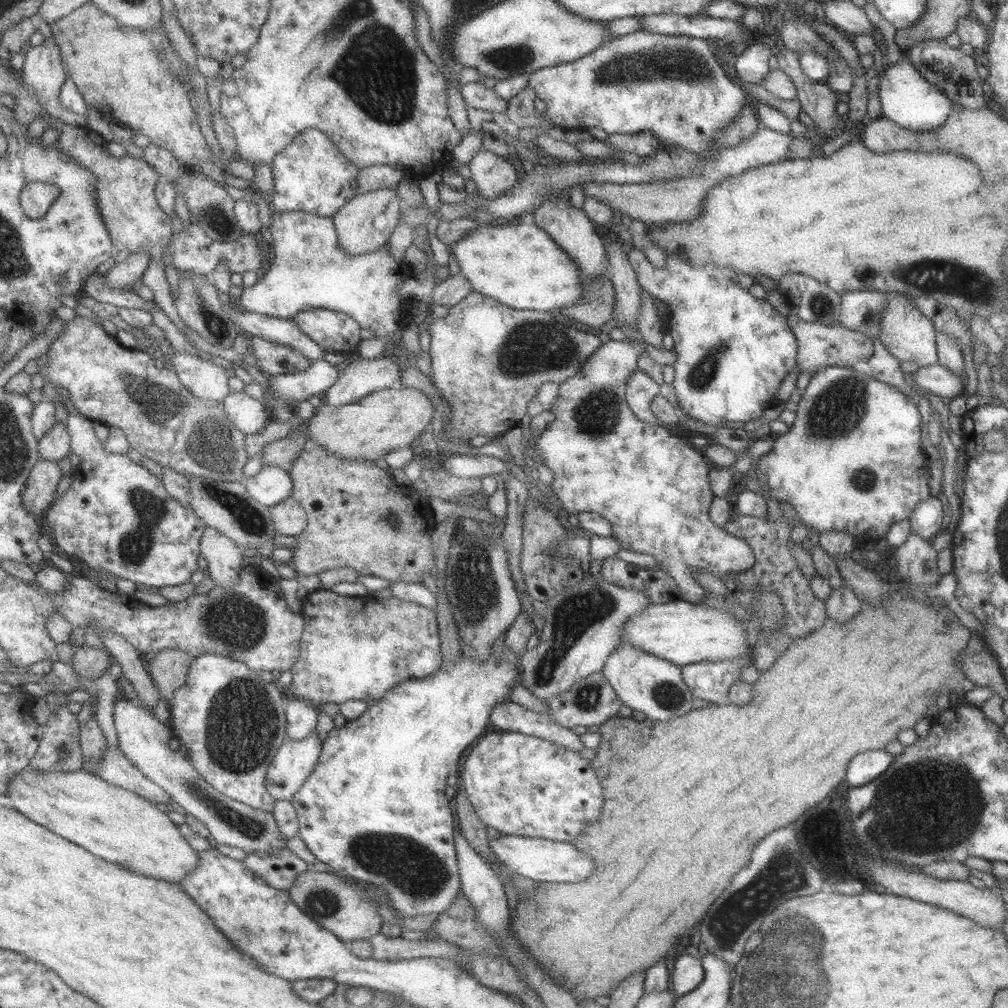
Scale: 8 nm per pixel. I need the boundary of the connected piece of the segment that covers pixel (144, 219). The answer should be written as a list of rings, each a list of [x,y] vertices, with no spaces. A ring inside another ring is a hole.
[[[50,118],[50,126],[60,130],[60,135],[55,142],[58,148],[96,176],[94,187],[100,204],[100,213],[112,236],[116,251],[127,248],[132,255],[135,255],[147,250],[153,255],[150,266],[145,270],[139,284],[145,285],[152,292],[153,302],[168,314],[169,319],[179,330],[185,333],[186,323],[177,312],[174,294],[165,274],[163,253],[173,239],[171,230],[175,226],[169,214],[157,204],[155,186],[157,182],[159,183],[159,174],[155,172],[156,168],[144,159],[137,159],[128,154],[124,157],[114,156],[108,149],[110,142],[89,126],[78,127],[55,118]]]

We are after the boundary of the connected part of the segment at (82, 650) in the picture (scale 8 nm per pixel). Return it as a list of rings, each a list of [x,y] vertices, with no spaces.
[[[83,644],[76,649],[71,665],[74,672],[77,673],[83,681],[89,679],[96,680],[100,676],[103,676],[104,672],[107,672],[107,666],[109,666],[112,661],[113,657],[111,654],[109,657],[107,651]]]

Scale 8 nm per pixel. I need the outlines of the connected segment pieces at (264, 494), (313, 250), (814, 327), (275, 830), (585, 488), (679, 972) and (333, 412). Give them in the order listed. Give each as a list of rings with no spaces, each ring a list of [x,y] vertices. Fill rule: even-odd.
[[[263,466],[259,473],[247,478],[245,485],[251,496],[272,507],[292,496],[294,482],[289,469]]]
[[[276,211],[269,229],[266,231],[268,240],[273,243],[274,261],[270,266],[270,271],[263,278],[253,286],[243,289],[240,296],[241,307],[244,311],[286,320],[294,320],[297,314],[313,308],[345,312],[347,316],[357,320],[360,328],[371,328],[378,339],[386,339],[387,352],[395,353],[402,360],[403,371],[417,367],[431,378],[431,357],[421,350],[417,354],[412,354],[401,341],[401,332],[413,318],[411,306],[414,300],[403,299],[399,288],[401,288],[401,284],[407,282],[407,279],[415,278],[418,273],[413,272],[409,264],[405,262],[404,256],[397,262],[385,247],[365,255],[347,255],[344,248],[340,248],[334,220],[334,216],[321,216],[307,211]]]
[[[791,312],[787,314],[786,320],[797,343],[794,366],[797,366],[801,373],[826,366],[852,367],[855,362],[866,360],[872,354],[871,339],[859,332],[848,330],[841,325],[822,326],[818,323],[807,323]]]
[[[124,697],[116,701],[114,717],[120,748],[127,755],[127,759],[153,783],[159,784],[169,792],[175,807],[205,825],[218,843],[235,846],[246,854],[257,852],[275,854],[285,848],[287,839],[281,835],[275,814],[233,800],[209,784],[197,771],[190,758],[171,748],[173,731],[158,720],[154,713],[149,713],[136,701]]]
[[[609,339],[606,343],[601,343],[601,346],[585,359],[585,364],[577,371],[577,374],[574,377],[569,377],[560,385],[556,401],[549,409],[554,414],[555,421],[546,426],[534,445],[529,448],[529,451],[535,460],[544,466],[548,466],[554,472],[555,480],[551,484],[552,490],[568,513],[592,512],[601,515],[611,525],[611,537],[617,541],[620,549],[653,556],[658,562],[656,566],[674,579],[676,587],[680,592],[679,599],[695,604],[695,602],[700,601],[704,597],[705,590],[691,577],[692,567],[703,568],[703,570],[711,572],[712,575],[719,578],[721,575],[727,576],[727,574],[732,572],[750,569],[754,563],[754,556],[747,543],[731,534],[725,533],[722,527],[713,524],[709,520],[708,508],[712,500],[716,497],[713,496],[711,489],[709,489],[709,481],[707,481],[709,468],[707,467],[705,456],[699,453],[699,450],[693,446],[686,444],[683,438],[669,435],[669,431],[667,431],[665,426],[661,424],[651,425],[637,420],[631,409],[627,406],[624,396],[625,384],[630,374],[633,374],[633,371],[636,369],[635,361],[641,352],[643,352],[643,349],[646,350],[651,359],[659,362],[661,365],[672,365],[676,359],[676,352],[673,349],[667,350],[663,348],[659,350],[658,348],[653,348],[650,344],[641,345],[641,343],[631,341],[632,343],[623,343],[623,341]]]
[[[679,955],[673,964],[671,972],[671,988],[677,996],[691,992],[700,982],[704,975],[700,960],[688,955]]]
[[[401,387],[400,389],[393,389],[386,388],[383,391],[375,392],[373,395],[367,396],[367,398],[361,400],[361,402],[357,402],[357,404],[345,404],[344,406],[339,406],[339,408],[335,408],[335,406],[327,406],[325,403],[320,405],[320,409],[318,410],[317,414],[313,416],[310,420],[304,423],[304,427],[307,430],[307,434],[310,438],[315,439],[321,446],[324,446],[326,450],[332,452],[335,456],[339,458],[348,458],[349,460],[371,460],[377,461],[380,458],[385,458],[389,451],[396,450],[397,448],[405,448],[405,446],[409,446],[415,438],[420,438],[427,432],[428,426],[434,426],[431,424],[431,420],[433,420],[433,401],[429,399],[425,395],[425,393],[419,391],[418,388],[404,388]]]

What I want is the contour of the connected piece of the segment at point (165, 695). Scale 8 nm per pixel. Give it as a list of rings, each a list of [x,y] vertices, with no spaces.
[[[166,648],[156,653],[149,668],[163,699],[173,700],[175,693],[185,686],[193,661],[192,654],[185,649]]]

